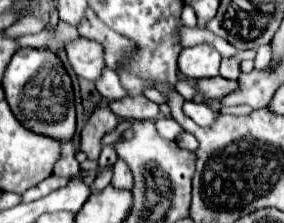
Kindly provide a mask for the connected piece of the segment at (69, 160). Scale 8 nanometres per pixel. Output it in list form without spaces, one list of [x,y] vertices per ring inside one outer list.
[[[72,142],[62,144],[62,156],[60,156],[58,164],[54,166],[54,174],[56,174],[56,176],[68,178],[68,176],[74,176],[74,174],[80,170],[80,166],[78,166],[74,154],[76,154],[76,150],[74,150]]]

